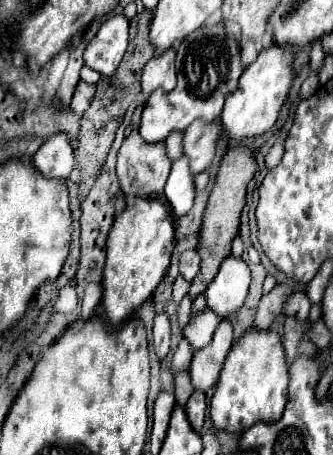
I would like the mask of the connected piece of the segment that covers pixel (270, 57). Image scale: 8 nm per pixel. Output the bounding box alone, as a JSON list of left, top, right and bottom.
[220,45,294,139]

